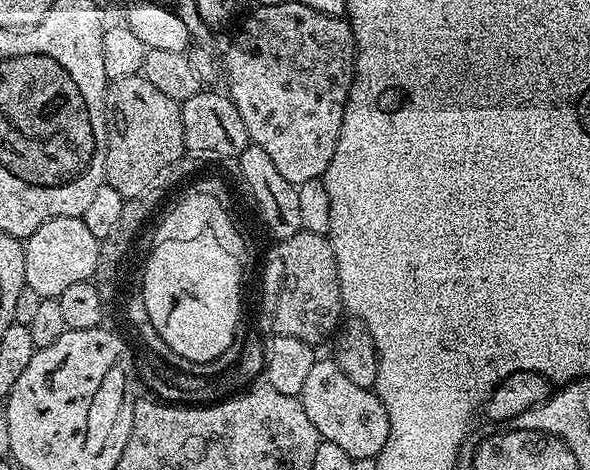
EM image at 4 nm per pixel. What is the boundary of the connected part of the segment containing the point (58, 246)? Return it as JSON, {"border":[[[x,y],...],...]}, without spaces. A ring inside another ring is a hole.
{"border":[[[81,216],[52,218],[44,222],[24,240],[26,287],[36,290],[40,297],[57,298],[61,292],[68,290],[68,286],[91,279],[97,270],[99,243],[92,238]]]}

